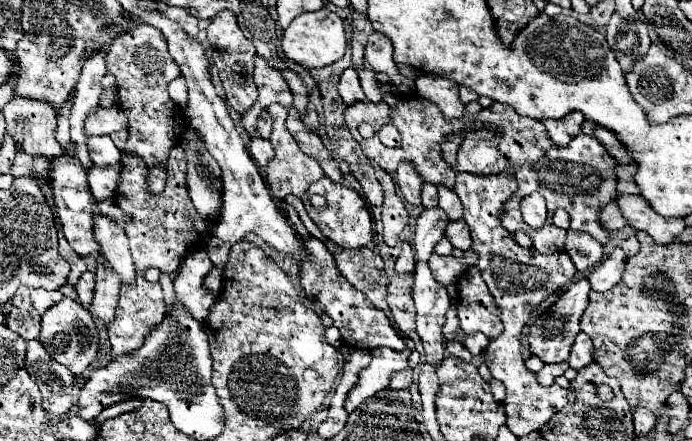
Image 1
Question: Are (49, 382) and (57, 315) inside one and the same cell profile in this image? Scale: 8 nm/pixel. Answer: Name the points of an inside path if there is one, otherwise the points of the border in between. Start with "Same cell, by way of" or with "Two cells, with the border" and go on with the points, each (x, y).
Two cells, with the border (37, 339), (44, 346), (45, 353), (48, 353), (49, 357), (52, 357), (68, 370), (71, 370), (76, 378)

